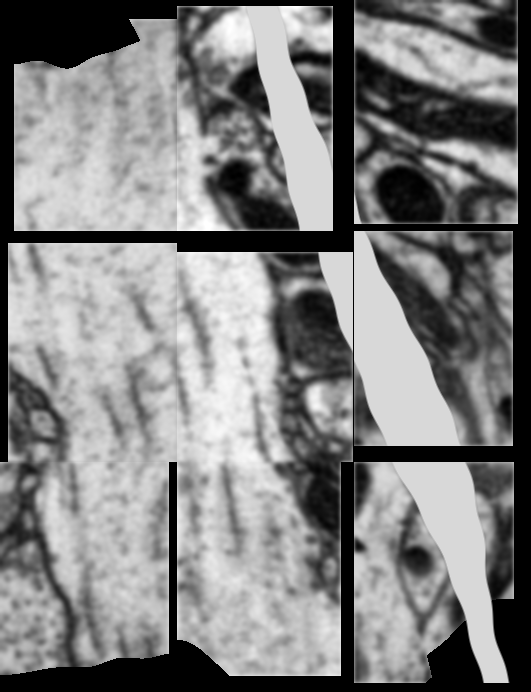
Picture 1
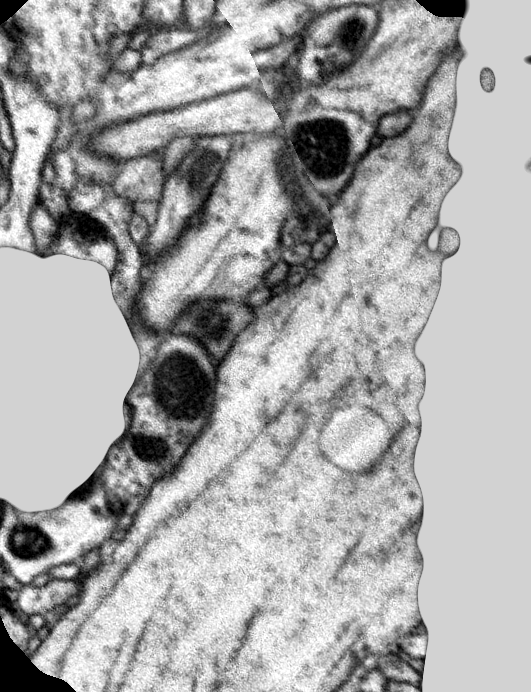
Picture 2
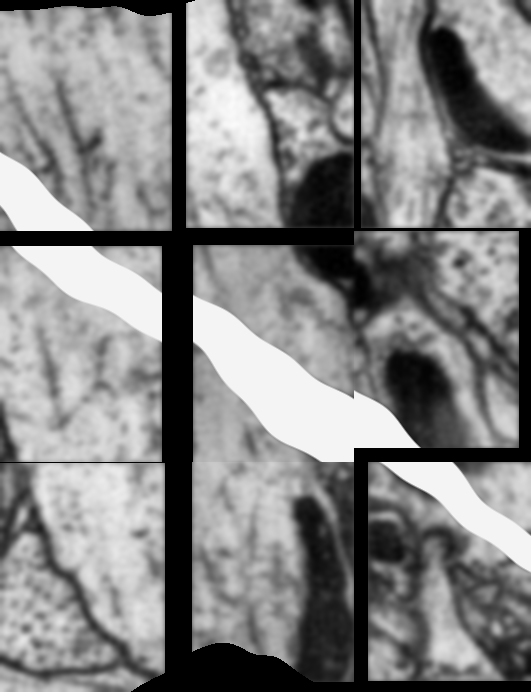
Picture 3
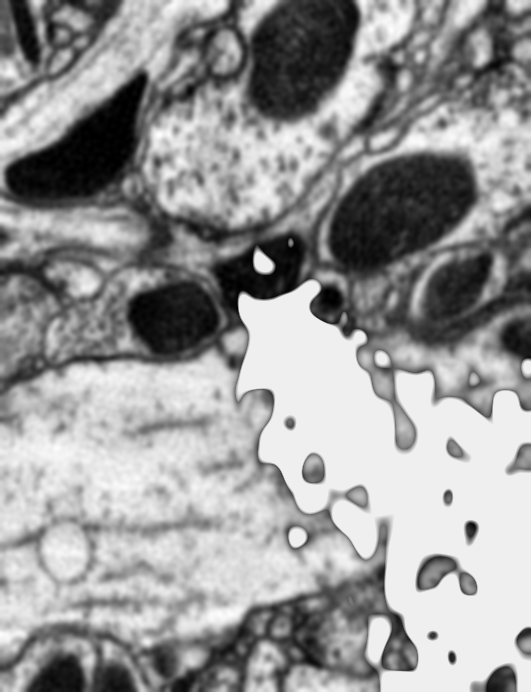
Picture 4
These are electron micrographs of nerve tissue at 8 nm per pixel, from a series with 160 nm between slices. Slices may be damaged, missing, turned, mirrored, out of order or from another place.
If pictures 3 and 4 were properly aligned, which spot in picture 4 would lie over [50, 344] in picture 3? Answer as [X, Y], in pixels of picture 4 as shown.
[226, 559]

